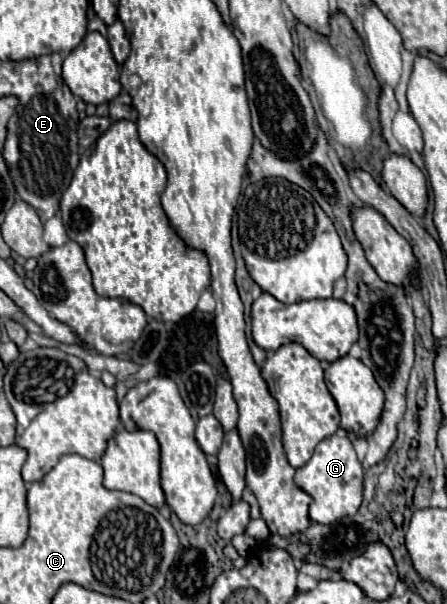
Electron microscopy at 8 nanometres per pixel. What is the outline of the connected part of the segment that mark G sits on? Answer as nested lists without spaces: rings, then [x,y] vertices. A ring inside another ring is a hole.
[[[333,434],[319,442],[311,460],[305,466],[297,468],[295,484],[313,498],[309,506],[309,518],[319,524],[331,524],[359,510],[363,490],[363,466],[357,460],[351,442],[347,438],[339,438],[337,434]]]

